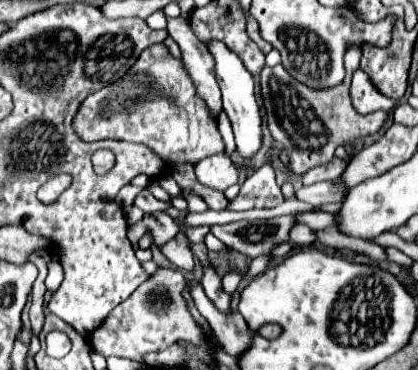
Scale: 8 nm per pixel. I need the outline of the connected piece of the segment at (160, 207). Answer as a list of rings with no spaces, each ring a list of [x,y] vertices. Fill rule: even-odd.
[[[143,189],[143,193],[135,199],[135,205],[139,209],[143,209],[145,213],[157,213],[157,211],[167,211],[171,207],[169,201],[159,201],[155,199],[147,189]]]

